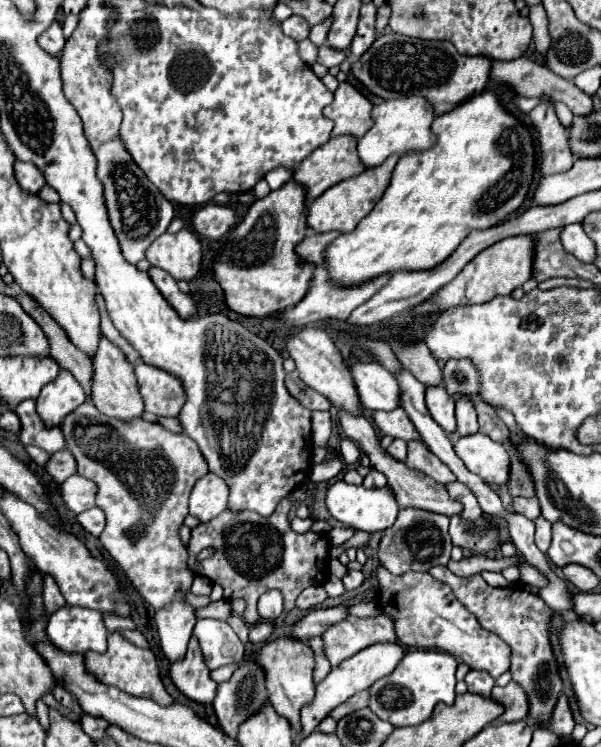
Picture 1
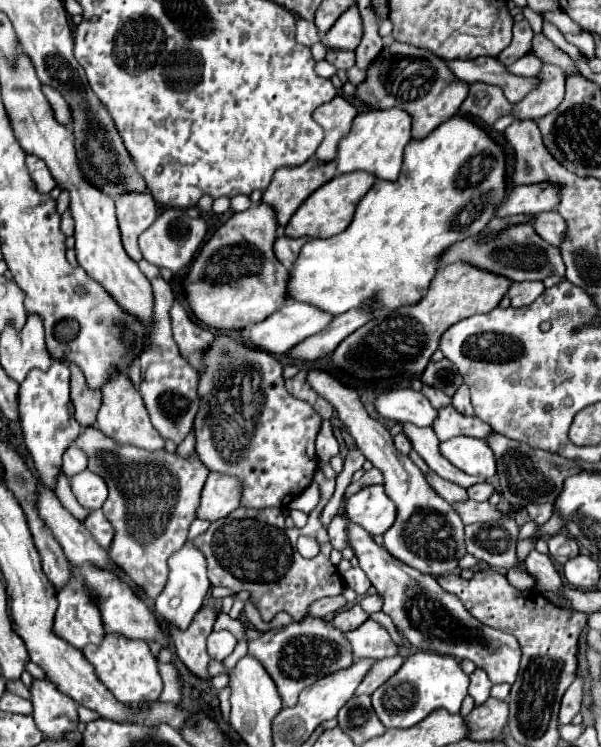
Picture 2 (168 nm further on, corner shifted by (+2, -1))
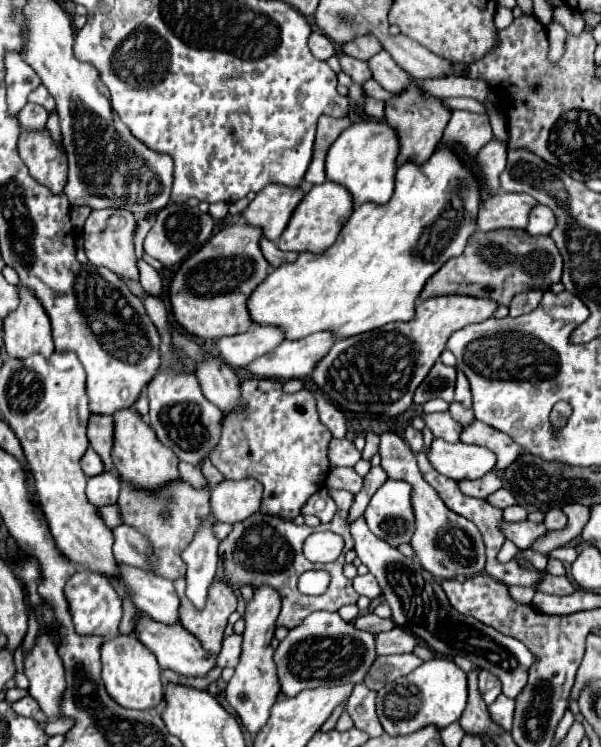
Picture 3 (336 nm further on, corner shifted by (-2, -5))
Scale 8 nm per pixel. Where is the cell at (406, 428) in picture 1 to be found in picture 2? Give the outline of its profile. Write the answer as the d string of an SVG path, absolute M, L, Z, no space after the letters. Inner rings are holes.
M400 423L400 425L402 425L402 433L412 441L412 449L418 451L418 455L426 461L426 465L432 471L436 471L440 477L454 481L456 485L460 485L464 489L474 483L484 481L480 477L470 477L470 475L462 473L460 469L454 469L454 465L450 465L448 461L444 461L442 453L438 453L440 441L438 441L436 433L432 431L432 427L416 427L410 423Z

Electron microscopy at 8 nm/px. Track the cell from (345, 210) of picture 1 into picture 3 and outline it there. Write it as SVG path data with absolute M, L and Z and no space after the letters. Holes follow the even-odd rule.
M326 181L322 185L314 185L304 195L304 199L298 203L298 207L294 209L290 223L284 229L282 237L276 241L276 245L282 251L322 253L336 241L336 237L338 237L342 225L346 223L346 219L350 217L352 209L354 207L352 207L350 193L346 193L346 189L342 189L342 185L334 185L332 181Z

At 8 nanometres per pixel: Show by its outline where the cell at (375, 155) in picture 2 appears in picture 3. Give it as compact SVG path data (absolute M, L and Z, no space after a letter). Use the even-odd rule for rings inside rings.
M368 119L354 123L346 131L342 131L342 135L328 149L326 179L346 187L354 201L354 207L362 203L386 205L394 193L396 155L398 155L398 137L396 131L386 121Z

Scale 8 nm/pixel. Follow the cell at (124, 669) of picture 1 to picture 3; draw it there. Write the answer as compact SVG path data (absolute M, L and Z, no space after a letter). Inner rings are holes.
M118 635L114 639L104 641L102 645L102 679L108 695L126 709L136 711L152 711L160 705L162 681L160 681L160 665L134 635Z

